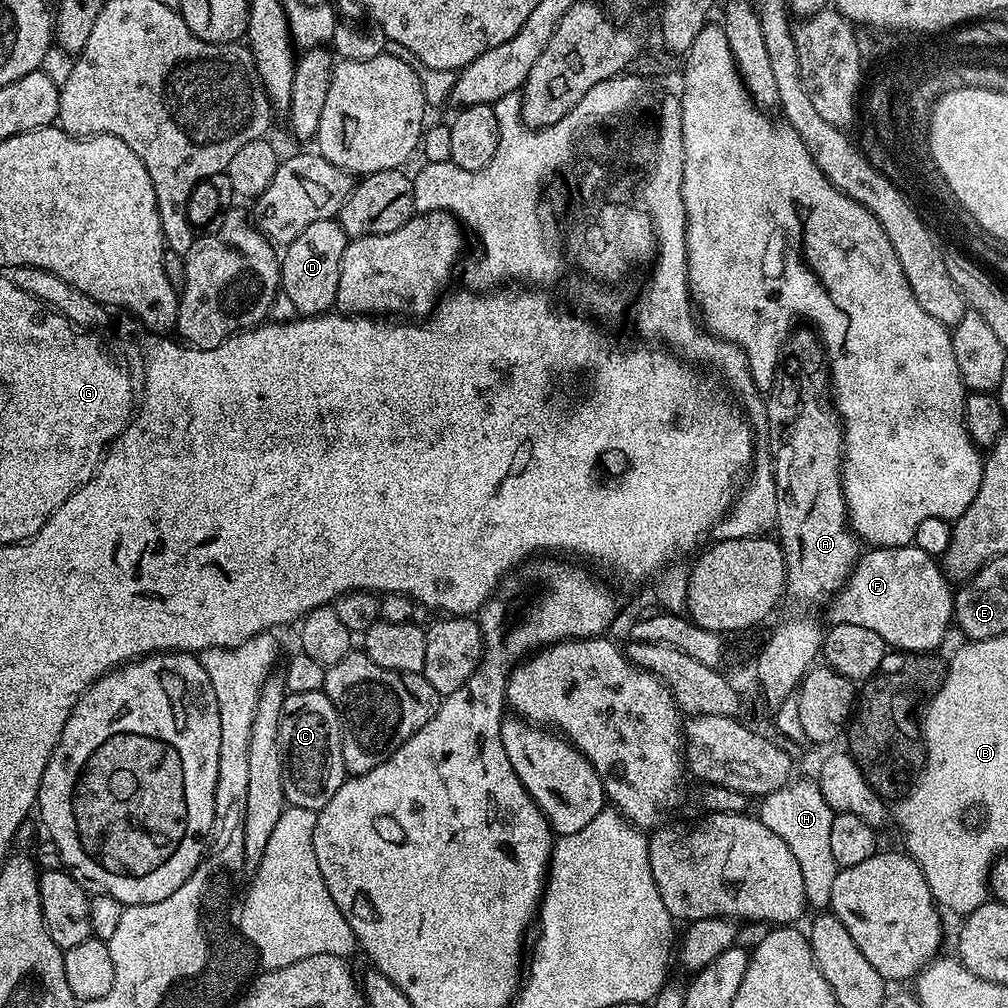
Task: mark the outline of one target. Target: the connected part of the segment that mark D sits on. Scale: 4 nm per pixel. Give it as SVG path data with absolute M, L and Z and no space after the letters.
M339 219L310 222L294 242L290 242L282 252L280 260L279 291L294 302L294 310L300 316L323 316L336 308L338 278L342 270L342 254L350 237L345 234Z

